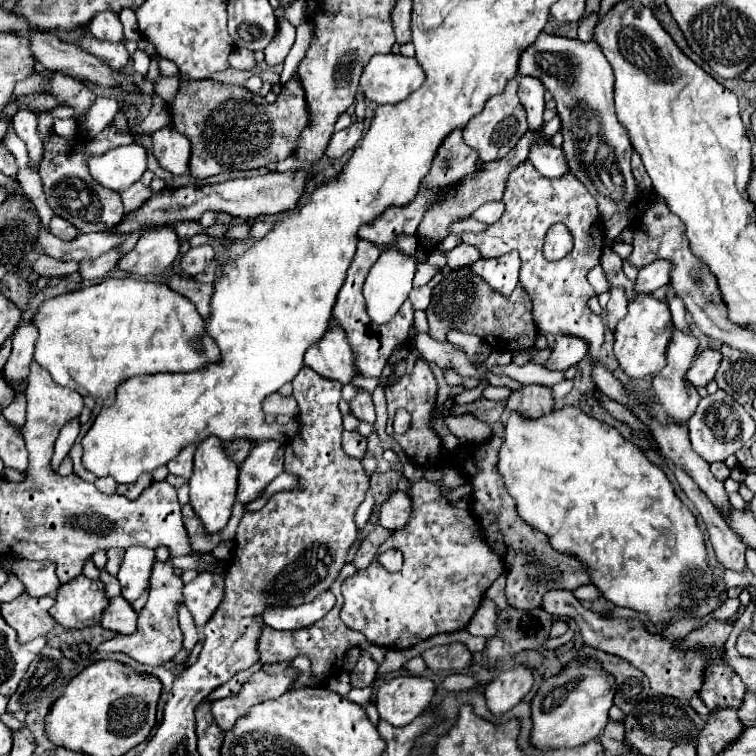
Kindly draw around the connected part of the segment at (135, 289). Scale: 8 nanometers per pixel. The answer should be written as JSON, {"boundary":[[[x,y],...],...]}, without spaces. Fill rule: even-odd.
{"boundary":[[[107,278],[101,284],[59,294],[41,302],[31,318],[39,332],[35,342],[35,362],[41,364],[41,368],[45,368],[57,384],[71,388],[81,396],[101,400],[103,406],[111,406],[115,400],[115,388],[131,376],[193,372],[209,360],[221,358],[217,344],[207,338],[203,318],[185,296],[179,296],[165,284],[135,280],[137,278]],[[197,338],[203,342],[203,350],[197,350]]]}

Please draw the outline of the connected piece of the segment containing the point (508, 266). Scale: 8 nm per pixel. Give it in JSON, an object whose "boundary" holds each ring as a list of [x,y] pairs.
{"boundary":[[[509,252],[507,256],[493,258],[493,260],[479,260],[469,266],[475,274],[479,274],[493,290],[501,294],[511,294],[519,280],[521,260],[517,252]]]}

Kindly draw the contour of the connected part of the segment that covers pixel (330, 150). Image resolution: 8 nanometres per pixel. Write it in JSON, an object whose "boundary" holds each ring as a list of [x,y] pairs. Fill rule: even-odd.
{"boundary":[[[353,122],[349,128],[341,130],[341,132],[335,132],[329,140],[329,146],[325,150],[325,154],[329,158],[341,158],[343,154],[347,154],[347,150],[353,150],[355,144],[361,140],[361,134],[363,134],[363,124],[361,122]]]}

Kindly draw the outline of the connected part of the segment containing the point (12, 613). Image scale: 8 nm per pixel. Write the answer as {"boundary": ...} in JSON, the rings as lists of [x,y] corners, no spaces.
{"boundary":[[[27,592],[15,600],[1,604],[3,620],[15,628],[19,642],[29,642],[37,636],[47,636],[53,630],[55,620],[49,616],[49,608],[55,604],[53,598],[31,598]]]}

